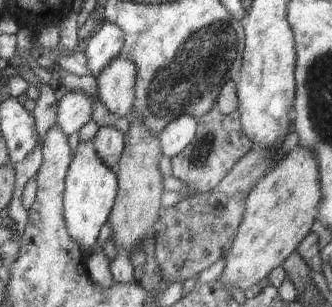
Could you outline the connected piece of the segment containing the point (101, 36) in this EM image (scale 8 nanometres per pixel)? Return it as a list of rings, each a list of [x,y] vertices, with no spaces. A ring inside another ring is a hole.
[[[111,22],[100,24],[97,31],[82,46],[87,58],[88,74],[98,78],[100,73],[121,55],[124,41],[120,27]]]

